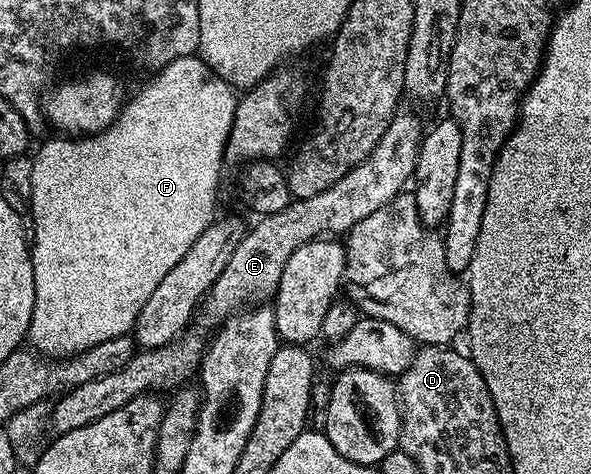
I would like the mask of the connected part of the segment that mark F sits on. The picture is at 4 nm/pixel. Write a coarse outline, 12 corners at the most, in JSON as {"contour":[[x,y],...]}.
{"contour":[[199,56],[32,155],[27,342],[132,331],[215,221],[238,91]]}

